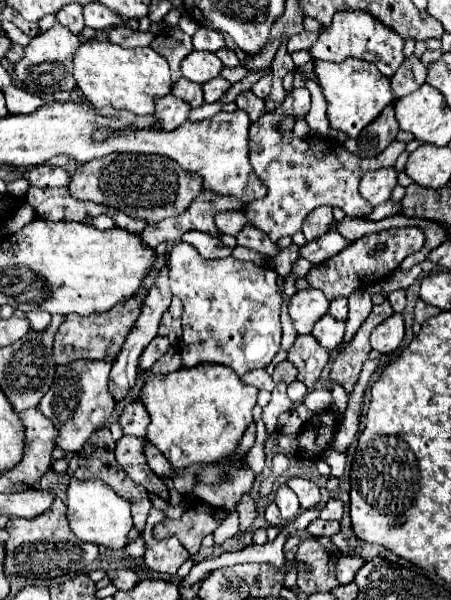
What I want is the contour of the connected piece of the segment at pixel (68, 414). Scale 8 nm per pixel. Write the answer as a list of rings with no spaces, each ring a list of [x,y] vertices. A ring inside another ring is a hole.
[[[76,360],[68,366],[56,368],[54,384],[44,394],[38,406],[42,414],[54,422],[54,428],[58,430],[58,436],[54,438],[56,448],[64,452],[80,452],[90,434],[108,422],[108,418],[114,412],[114,398],[108,392],[110,368],[110,360]]]

